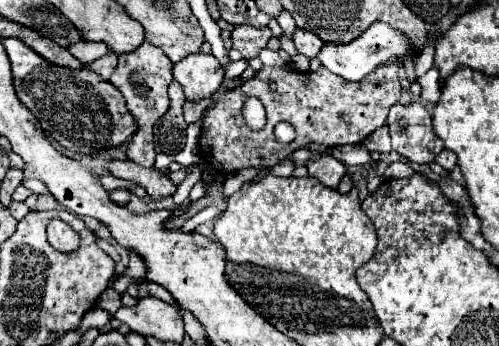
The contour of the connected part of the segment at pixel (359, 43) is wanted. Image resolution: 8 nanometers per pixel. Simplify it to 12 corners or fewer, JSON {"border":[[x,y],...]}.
{"border":[[372,24],[348,44],[326,42],[318,58],[346,80],[414,56],[402,32]]}

